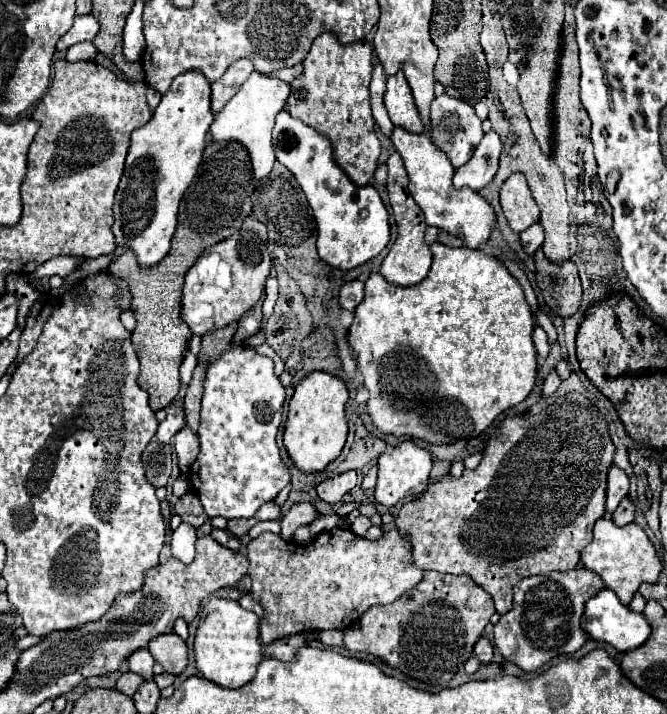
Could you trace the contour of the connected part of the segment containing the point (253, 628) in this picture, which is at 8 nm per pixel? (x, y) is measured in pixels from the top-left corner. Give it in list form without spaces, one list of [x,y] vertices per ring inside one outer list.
[[[211,598],[205,608],[195,636],[197,670],[223,688],[241,688],[247,684],[263,660],[263,644],[259,640],[259,618],[235,600]]]

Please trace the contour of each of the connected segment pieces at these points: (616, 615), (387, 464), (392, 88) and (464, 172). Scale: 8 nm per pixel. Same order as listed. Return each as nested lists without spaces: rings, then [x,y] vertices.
[[[603,588],[597,596],[593,596],[587,604],[585,604],[585,614],[583,614],[583,630],[589,634],[589,638],[599,640],[599,642],[607,642],[611,646],[615,646],[619,652],[627,652],[633,648],[639,648],[641,644],[647,642],[649,634],[651,634],[651,626],[645,620],[643,614],[633,612],[629,606],[623,606],[617,598],[617,594],[609,588]]]
[[[405,440],[397,446],[389,446],[381,456],[379,456],[379,480],[375,486],[375,500],[387,508],[393,508],[399,502],[405,502],[409,498],[421,496],[421,492],[429,484],[429,472],[433,466],[431,454],[417,446],[411,440]]]
[[[401,70],[395,76],[387,78],[387,90],[385,90],[383,100],[389,112],[389,118],[395,126],[401,126],[409,132],[423,132],[423,122],[419,118],[409,84]]]
[[[491,130],[483,136],[479,146],[475,148],[471,160],[455,170],[453,178],[455,188],[469,186],[473,190],[481,190],[483,186],[487,186],[499,168],[499,154],[501,154],[501,140]]]

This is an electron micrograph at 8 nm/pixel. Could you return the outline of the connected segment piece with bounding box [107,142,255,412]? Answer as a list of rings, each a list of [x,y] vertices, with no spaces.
[[[213,142],[203,152],[203,162],[199,164],[197,178],[187,188],[183,202],[179,206],[179,224],[173,234],[169,254],[151,268],[137,266],[135,254],[131,250],[117,256],[107,272],[115,278],[129,282],[131,288],[131,308],[137,320],[133,330],[133,344],[141,362],[139,386],[149,394],[149,406],[153,412],[171,406],[179,392],[179,364],[189,346],[191,330],[179,316],[179,300],[183,290],[183,276],[201,256],[207,246],[225,240],[241,228],[245,216],[251,214],[251,194],[253,194],[253,172],[247,150],[237,142]]]

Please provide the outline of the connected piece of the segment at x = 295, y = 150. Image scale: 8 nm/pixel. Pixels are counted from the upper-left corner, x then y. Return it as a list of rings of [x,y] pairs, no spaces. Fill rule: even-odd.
[[[281,110],[275,118],[273,146],[277,160],[293,172],[313,208],[319,228],[317,250],[329,266],[351,270],[375,258],[389,244],[389,214],[379,192],[373,184],[357,186],[349,180],[349,176],[337,166],[333,146],[327,136],[315,134],[315,128]]]

